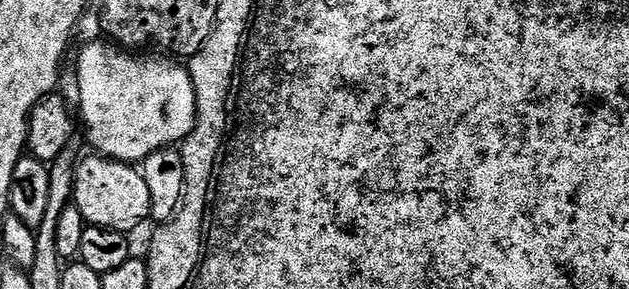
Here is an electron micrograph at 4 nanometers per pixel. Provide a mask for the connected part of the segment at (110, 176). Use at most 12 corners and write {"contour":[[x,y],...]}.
{"contour":[[91,154],[75,170],[88,225],[130,233],[151,214],[138,167]]}

